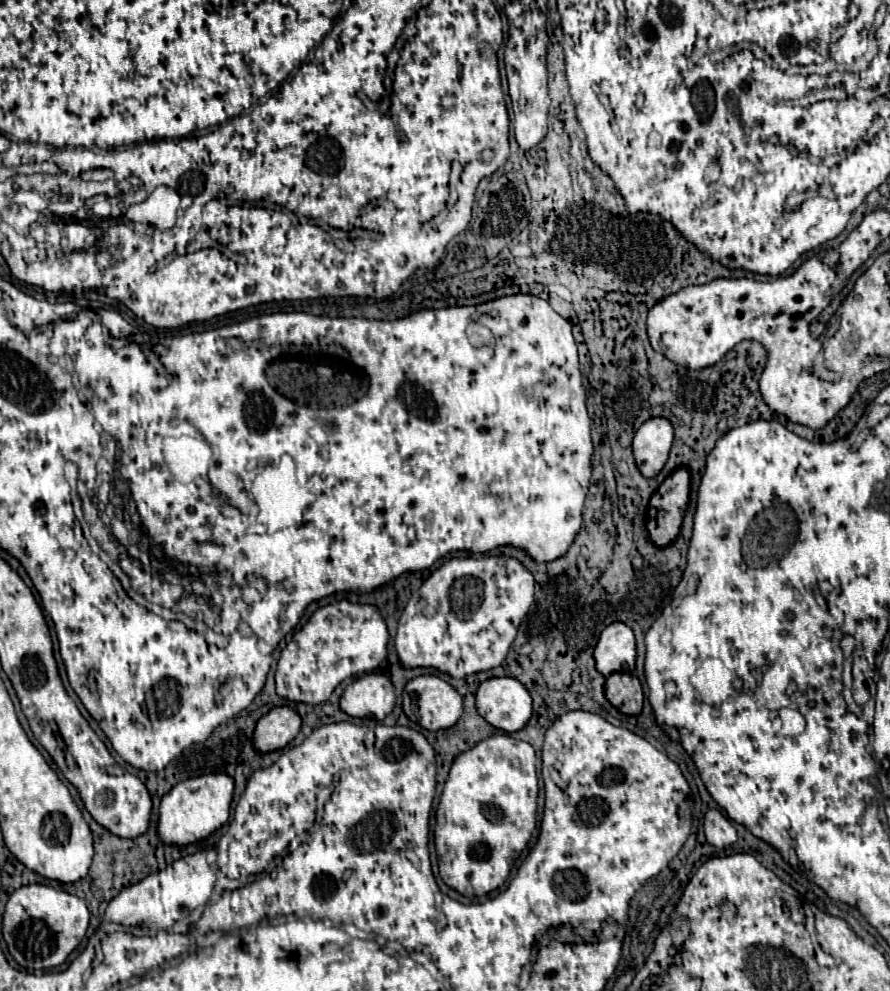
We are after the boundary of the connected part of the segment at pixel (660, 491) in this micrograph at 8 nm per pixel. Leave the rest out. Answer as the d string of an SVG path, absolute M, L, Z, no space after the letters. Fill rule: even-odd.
M678 467L668 479L656 489L650 499L654 515L648 519L646 527L650 541L658 547L666 547L674 541L680 531L684 511L690 499L690 471L688 467Z

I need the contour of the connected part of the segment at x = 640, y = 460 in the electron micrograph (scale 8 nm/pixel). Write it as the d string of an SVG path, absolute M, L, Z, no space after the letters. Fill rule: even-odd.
M648 419L634 435L634 459L644 477L654 477L664 467L674 441L674 427L668 419Z

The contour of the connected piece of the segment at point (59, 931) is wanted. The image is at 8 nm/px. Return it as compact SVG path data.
M22 885L16 889L4 911L2 935L8 943L10 955L18 965L26 969L50 969L66 961L66 957L78 947L88 929L88 907L86 901L78 895L54 889L48 885Z

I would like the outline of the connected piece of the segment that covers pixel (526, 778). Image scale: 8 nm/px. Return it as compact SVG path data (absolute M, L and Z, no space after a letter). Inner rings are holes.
M492 735L480 741L470 751L464 751L452 763L446 779L440 805L436 809L434 843L438 853L440 877L446 885L466 897L482 897L498 887L510 875L510 869L518 855L526 849L536 829L536 801L538 801L538 777L536 777L536 753L530 743L518 741L510 735Z

